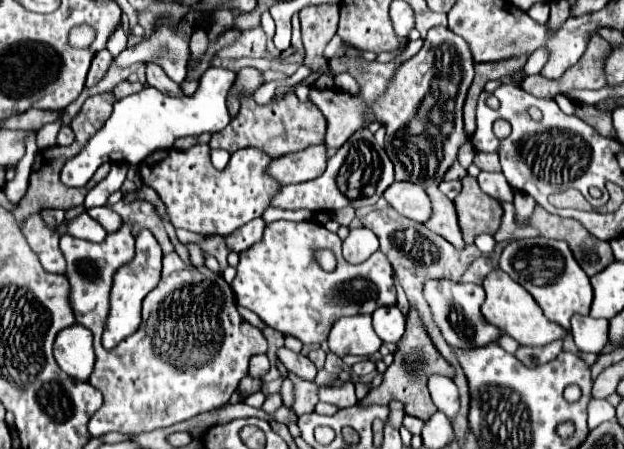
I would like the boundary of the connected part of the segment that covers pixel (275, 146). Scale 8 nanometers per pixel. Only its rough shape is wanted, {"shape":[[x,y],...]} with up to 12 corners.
{"shape":[[240,92],[210,148],[272,158],[324,142],[324,116],[294,92],[264,106]]}

